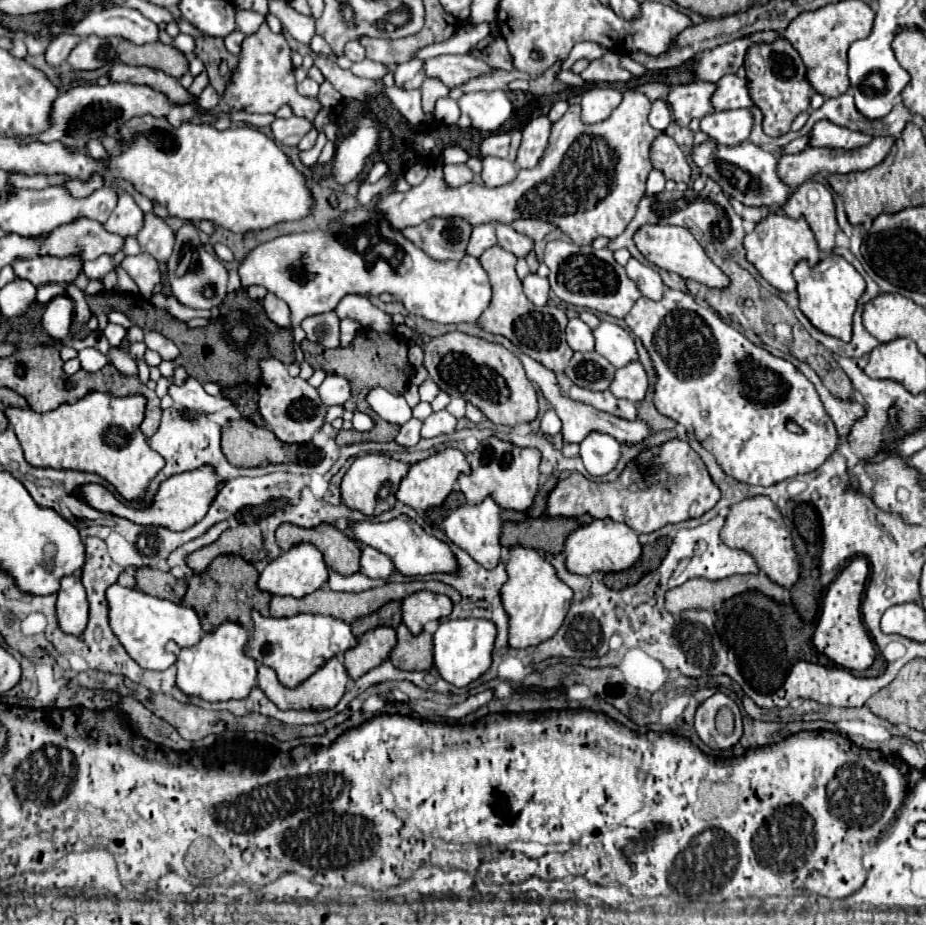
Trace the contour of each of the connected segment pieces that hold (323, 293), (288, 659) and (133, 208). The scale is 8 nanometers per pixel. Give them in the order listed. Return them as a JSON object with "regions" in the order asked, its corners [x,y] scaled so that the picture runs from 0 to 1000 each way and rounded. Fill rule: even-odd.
{"regions":[[[[405,217],[396,224],[386,224],[383,228],[377,228],[368,235],[368,239],[357,241],[351,250],[316,252],[282,263],[271,269],[258,286],[262,312],[269,312],[271,308],[282,308],[312,330],[316,341],[321,392],[329,390],[323,374],[330,364],[324,352],[325,347],[344,338],[360,336],[366,323],[375,317],[411,319],[420,315],[427,319],[427,323],[437,328],[437,334],[442,338],[470,349],[515,349],[519,338],[530,328],[530,308],[526,304],[526,295],[513,278],[502,276],[498,282],[465,280],[461,274],[440,261],[435,252],[422,250],[414,232],[403,228],[403,222]],[[379,258],[396,261],[394,276]],[[418,265],[431,269],[429,291],[422,286],[422,278],[416,274]]],[[[273,661],[273,674],[275,680],[269,689],[267,708],[282,719],[290,719],[299,728],[303,741],[312,745],[325,741],[355,712],[370,708],[373,704],[386,697],[386,691],[379,684],[379,676],[353,665],[321,665],[321,667],[297,669],[297,667],[282,667],[278,661]]],[[[131,209],[124,228],[118,232],[118,237],[111,241],[111,245],[118,252],[131,254],[131,256],[148,254],[150,248],[154,245],[154,228],[150,226],[150,222],[144,217],[144,213],[139,209]]]]}

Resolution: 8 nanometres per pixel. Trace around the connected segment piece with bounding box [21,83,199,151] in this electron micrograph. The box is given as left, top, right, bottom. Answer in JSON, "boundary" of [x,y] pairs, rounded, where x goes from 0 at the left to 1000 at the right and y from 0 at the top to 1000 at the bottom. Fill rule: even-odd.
{"boundary":[[[116,90],[111,94],[90,92],[90,94],[79,94],[72,101],[66,101],[57,109],[55,124],[53,124],[53,137],[44,144],[25,148],[23,155],[66,152],[77,163],[92,163],[94,152],[98,150],[109,150],[111,146],[129,148],[131,135],[135,135],[141,126],[150,126],[150,124],[178,126],[183,133],[187,133],[187,137],[193,137],[195,133],[208,131],[213,122],[215,122],[213,107],[198,111],[198,114],[185,111],[176,98],[170,98],[161,92],[146,92],[146,90]]]}

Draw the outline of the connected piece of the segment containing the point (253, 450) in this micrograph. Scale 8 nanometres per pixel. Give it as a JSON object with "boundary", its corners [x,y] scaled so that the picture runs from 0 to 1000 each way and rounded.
{"boundary":[[[267,453],[247,455],[241,462],[239,483],[245,498],[254,505],[286,505],[321,498],[321,481],[297,475],[297,468]]]}

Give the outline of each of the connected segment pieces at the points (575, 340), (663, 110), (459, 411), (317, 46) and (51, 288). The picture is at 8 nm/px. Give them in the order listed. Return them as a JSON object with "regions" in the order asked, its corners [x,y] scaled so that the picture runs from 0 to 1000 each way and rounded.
{"regions":[[[[617,345],[612,351],[612,371],[619,379],[625,382],[636,382],[643,377],[643,364],[640,358],[627,347],[627,345]]],[[[710,107],[703,111],[703,122],[701,122],[701,133],[703,137],[712,139],[712,142],[718,142],[718,137],[722,135],[725,131],[725,120],[722,120],[722,114],[716,109],[716,107]]],[[[489,429],[487,436],[483,438],[483,444],[494,453],[502,453],[502,434],[496,429]]],[[[340,38],[338,40],[338,44],[336,44],[336,49],[334,49],[336,53],[338,53],[338,57],[347,57],[347,59],[353,59],[353,62],[357,62],[360,59],[360,55],[357,55],[357,51],[351,46],[351,42],[347,42],[344,38]]],[[[51,307],[41,311],[39,318],[39,326],[44,329],[51,329],[62,319],[69,319],[70,317],[71,315],[69,308]]]]}

